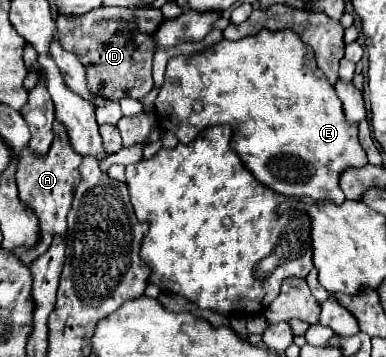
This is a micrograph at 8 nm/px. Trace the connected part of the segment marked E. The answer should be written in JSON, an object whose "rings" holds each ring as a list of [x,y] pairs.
{"rings":[[[291,29],[259,31],[255,37],[243,41],[223,39],[215,47],[193,57],[173,57],[167,63],[165,83],[155,99],[155,113],[163,131],[171,131],[181,143],[191,143],[203,129],[219,125],[233,127],[233,149],[239,153],[243,165],[267,187],[285,197],[311,197],[315,201],[331,201],[341,205],[345,201],[339,189],[339,175],[353,167],[365,167],[367,155],[357,139],[357,125],[345,119],[341,101],[315,65],[313,49],[305,45]]]}

